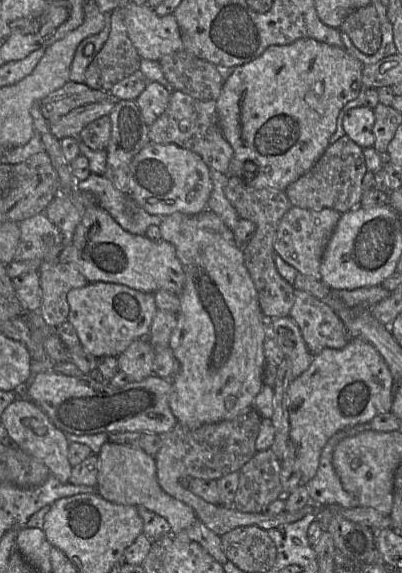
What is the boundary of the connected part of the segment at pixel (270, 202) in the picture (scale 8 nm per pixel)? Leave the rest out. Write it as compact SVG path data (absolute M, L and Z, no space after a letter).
M229 176L225 196L241 219L253 222L256 230L252 239L242 247L244 263L258 294L260 308L267 319L289 317L294 303L294 287L279 273L274 262L274 240L280 220L293 206L284 191L247 186L242 177Z

